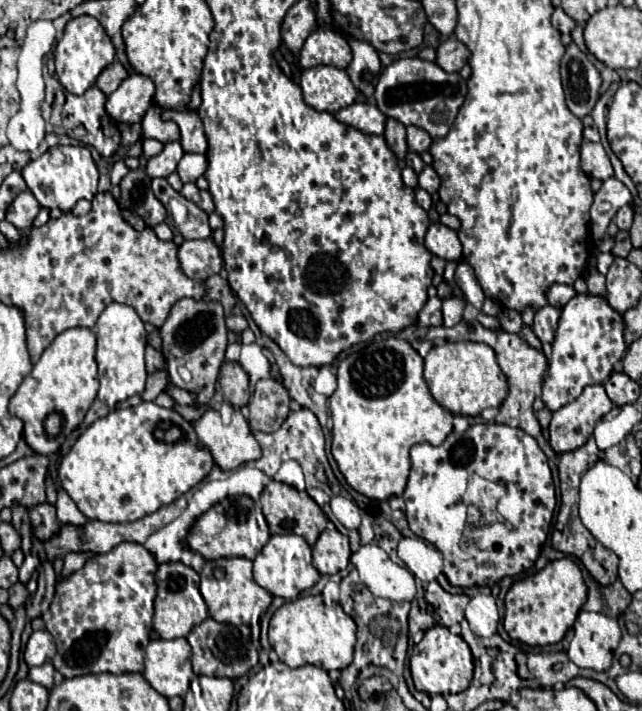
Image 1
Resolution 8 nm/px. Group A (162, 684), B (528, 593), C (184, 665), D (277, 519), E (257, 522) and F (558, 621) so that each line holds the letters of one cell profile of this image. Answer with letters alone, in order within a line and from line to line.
A C
B F
D
E

